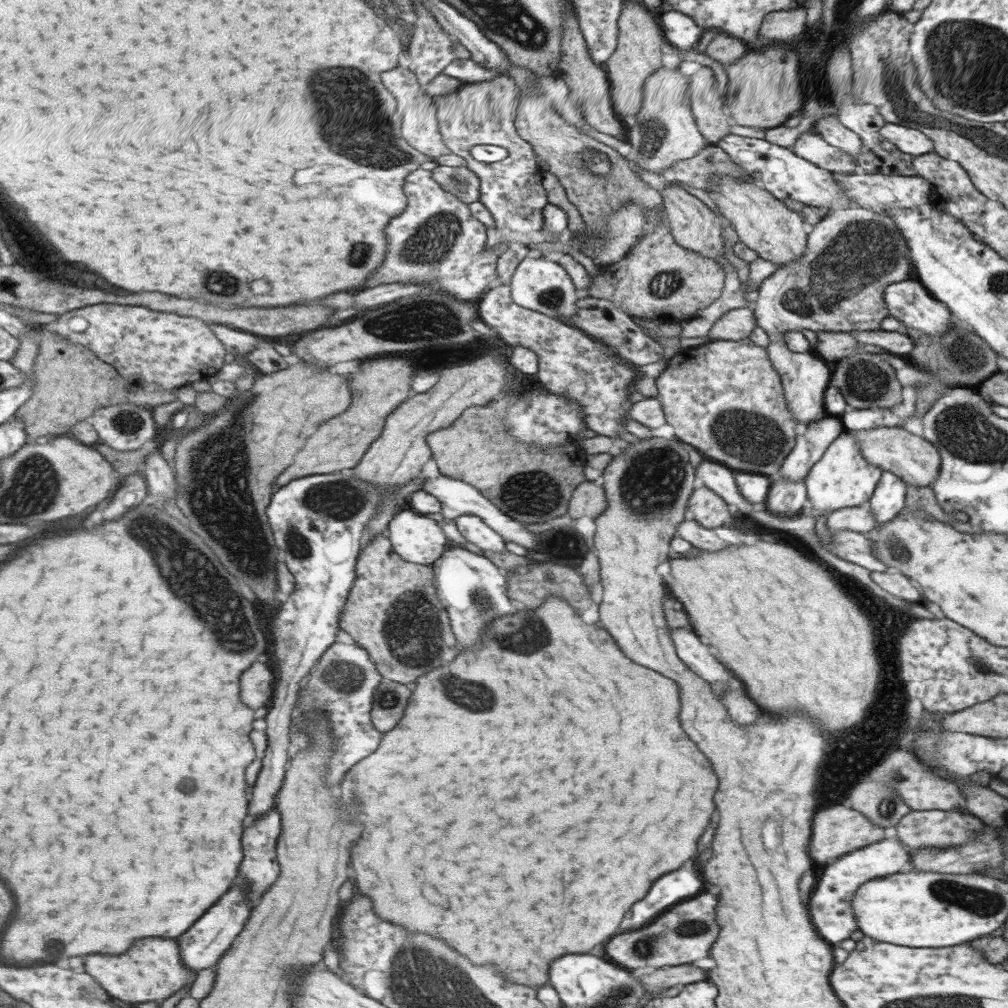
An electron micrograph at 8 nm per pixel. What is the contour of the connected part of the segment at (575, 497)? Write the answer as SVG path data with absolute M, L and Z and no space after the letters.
M594 481L580 482L575 492L569 498L569 516L577 519L580 516L588 516L595 519L607 506L604 490Z

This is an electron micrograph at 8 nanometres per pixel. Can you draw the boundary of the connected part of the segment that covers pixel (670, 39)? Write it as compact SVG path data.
M673 10L662 12L659 17L661 26L664 27L666 41L671 48L675 48L677 52L687 52L690 48L695 49L704 30L699 28L691 18Z

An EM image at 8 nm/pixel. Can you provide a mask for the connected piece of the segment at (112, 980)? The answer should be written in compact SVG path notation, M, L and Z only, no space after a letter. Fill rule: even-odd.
M145 938L121 956L93 954L83 970L91 974L112 997L136 1006L143 1002L164 1002L192 984L197 975L185 967L180 943L167 938Z

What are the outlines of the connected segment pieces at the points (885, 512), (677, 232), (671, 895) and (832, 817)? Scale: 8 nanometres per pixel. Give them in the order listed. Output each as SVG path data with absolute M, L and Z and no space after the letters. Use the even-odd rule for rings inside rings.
M887 471L881 473L881 480L871 500L867 502L869 514L875 520L875 527L889 522L904 508L907 490L907 484L897 478L897 475Z
M669 182L665 188L661 189L660 195L662 196L661 211L664 220L669 222L673 238L676 238L676 241L687 250L693 250L701 254L703 258L711 258L715 263L717 258L723 258L725 244L721 237L721 230L726 225L726 221L722 215L715 215L704 203L687 193L681 184Z
M689 860L685 862L685 866L681 866L681 870L673 870L665 874L665 878L657 878L657 886L649 890L649 898L643 898L641 902L637 902L637 906L633 906L633 914L625 920L621 932L643 928L653 918L667 911L667 908L679 904L681 900L687 900L699 890L701 890L701 878L695 870L695 862Z
M831 806L817 812L817 822L813 822L813 846L809 846L809 854L817 858L817 862L827 862L839 858L845 853L879 842L883 839L883 829L869 822L859 811L848 806Z

